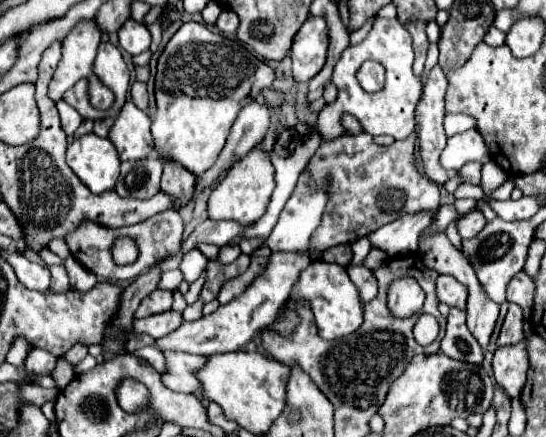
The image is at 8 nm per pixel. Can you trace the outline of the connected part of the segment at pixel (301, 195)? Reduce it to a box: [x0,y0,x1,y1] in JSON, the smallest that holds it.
[266,173,326,251]

